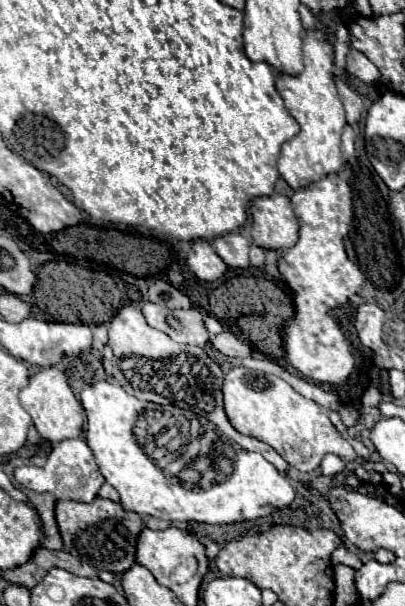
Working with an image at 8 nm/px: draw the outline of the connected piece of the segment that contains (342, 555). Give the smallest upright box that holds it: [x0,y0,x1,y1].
[333,546,361,570]

